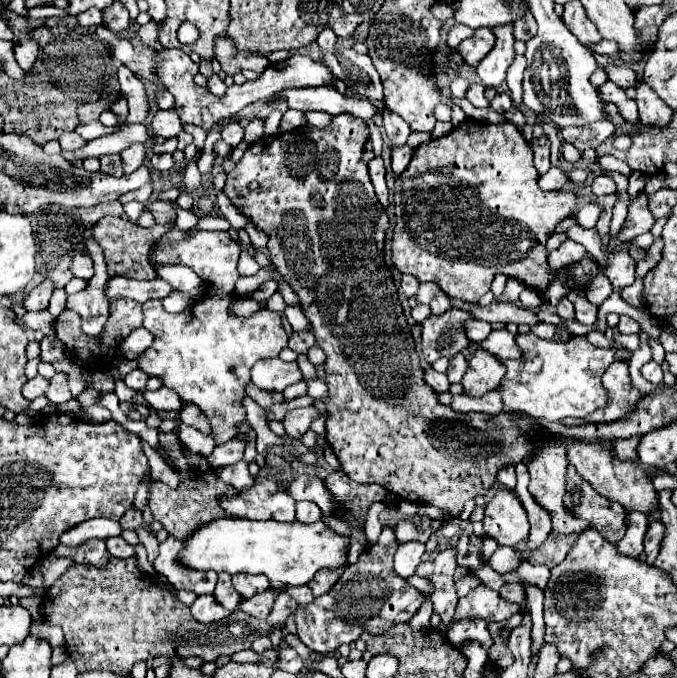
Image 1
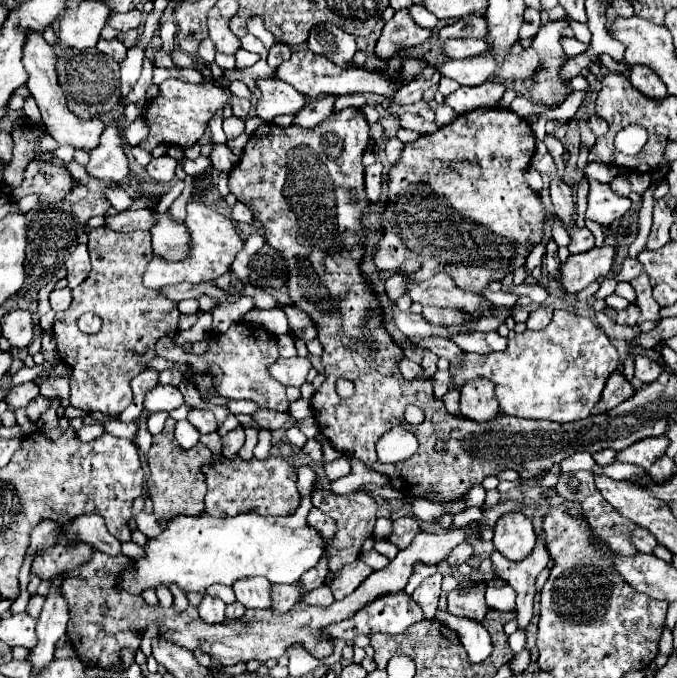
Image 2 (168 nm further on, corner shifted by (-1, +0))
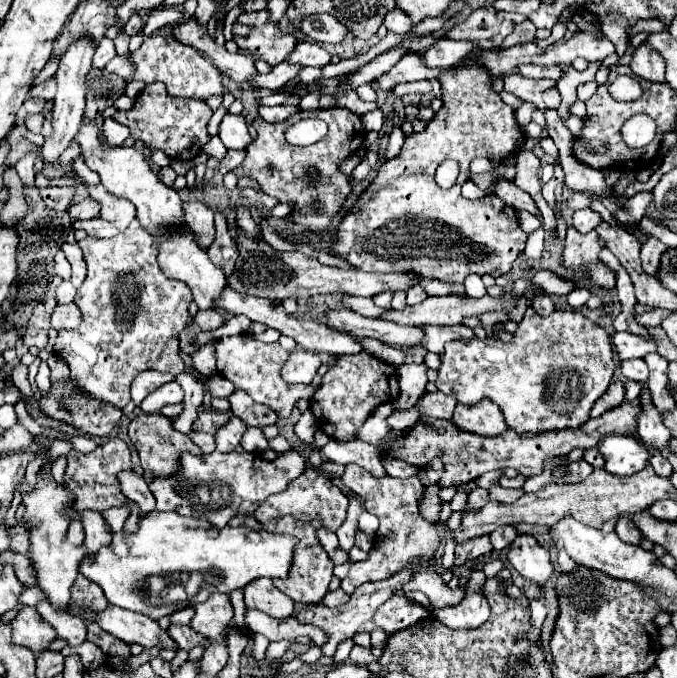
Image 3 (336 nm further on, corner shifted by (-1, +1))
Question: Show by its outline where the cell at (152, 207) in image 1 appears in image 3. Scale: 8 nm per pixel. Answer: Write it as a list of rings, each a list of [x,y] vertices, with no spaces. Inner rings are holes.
[[[104,219],[76,221],[74,227],[76,227],[76,229],[84,229],[84,231],[86,231],[88,235],[92,235],[92,237],[114,237],[114,235],[118,235],[118,229],[116,229],[112,223],[104,221]]]

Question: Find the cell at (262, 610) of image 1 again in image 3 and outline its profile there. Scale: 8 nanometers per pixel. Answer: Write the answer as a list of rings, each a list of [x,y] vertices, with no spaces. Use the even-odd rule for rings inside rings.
[[[306,469],[300,477],[290,481],[286,491],[270,495],[256,509],[254,517],[268,533],[280,533],[280,535],[286,533],[298,539],[298,545],[294,545],[294,565],[288,577],[274,581],[274,585],[298,605],[320,603],[322,597],[328,593],[328,583],[332,579],[334,563],[320,545],[316,537],[316,529],[326,527],[328,531],[336,531],[346,519],[346,509],[348,509],[348,497],[320,469]]]

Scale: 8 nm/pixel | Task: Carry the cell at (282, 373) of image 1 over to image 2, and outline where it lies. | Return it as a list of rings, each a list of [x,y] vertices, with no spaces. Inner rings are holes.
[[[278,358],[272,366],[270,366],[270,376],[276,378],[280,384],[284,386],[302,386],[306,380],[308,370],[312,368],[308,358]]]

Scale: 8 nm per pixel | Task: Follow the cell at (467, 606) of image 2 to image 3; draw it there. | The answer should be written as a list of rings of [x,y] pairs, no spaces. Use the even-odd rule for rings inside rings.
[[[346,465],[346,471],[342,475],[342,483],[352,489],[356,495],[362,497],[364,507],[368,513],[374,513],[380,519],[380,527],[376,531],[374,537],[374,547],[368,553],[366,561],[354,563],[350,567],[348,577],[342,581],[342,589],[346,593],[352,593],[358,585],[362,583],[370,583],[370,581],[382,581],[388,579],[392,575],[396,575],[398,571],[412,567],[414,561],[418,561],[416,569],[414,569],[414,577],[410,579],[410,583],[406,583],[402,589],[404,593],[410,591],[422,591],[430,597],[432,603],[432,613],[436,609],[444,609],[450,605],[456,605],[462,597],[464,597],[464,587],[452,591],[450,587],[446,587],[440,579],[440,575],[436,573],[434,567],[434,559],[436,549],[440,545],[440,535],[436,529],[436,523],[424,519],[420,515],[420,499],[424,495],[424,485],[418,477],[410,477],[410,479],[392,479],[392,477],[374,477],[370,475],[366,469],[358,467],[358,465]]]

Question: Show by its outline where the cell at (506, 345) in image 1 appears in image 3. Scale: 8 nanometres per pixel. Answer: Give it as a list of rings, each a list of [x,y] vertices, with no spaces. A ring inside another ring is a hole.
[[[426,325],[420,327],[426,331],[426,349],[432,353],[442,353],[446,341],[454,339],[472,339],[474,333],[470,327],[464,325],[452,325],[452,327],[440,327],[440,325]]]

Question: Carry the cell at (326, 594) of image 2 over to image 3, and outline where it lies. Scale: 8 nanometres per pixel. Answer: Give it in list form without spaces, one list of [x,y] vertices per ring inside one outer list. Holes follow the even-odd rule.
[[[336,589],[336,591],[328,591],[322,599],[322,603],[326,607],[338,607],[338,605],[344,605],[346,601],[350,599],[350,595],[344,591],[344,589]]]

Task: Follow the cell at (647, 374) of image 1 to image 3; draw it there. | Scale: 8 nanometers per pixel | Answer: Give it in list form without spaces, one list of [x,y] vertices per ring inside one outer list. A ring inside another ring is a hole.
[[[628,359],[620,363],[620,373],[630,379],[630,381],[638,381],[638,383],[646,383],[648,381],[648,365],[644,359]]]

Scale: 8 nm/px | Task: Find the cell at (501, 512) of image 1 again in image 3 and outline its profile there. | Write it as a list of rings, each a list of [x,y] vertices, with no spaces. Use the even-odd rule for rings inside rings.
[[[520,535],[512,543],[508,561],[524,579],[538,583],[540,587],[554,577],[554,563],[550,553],[530,535]]]

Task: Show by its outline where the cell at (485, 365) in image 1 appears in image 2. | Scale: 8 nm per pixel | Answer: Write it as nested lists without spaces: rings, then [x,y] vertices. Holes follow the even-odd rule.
[[[474,378],[460,388],[460,414],[482,422],[494,418],[498,410],[498,400],[494,398],[494,382],[488,378]]]

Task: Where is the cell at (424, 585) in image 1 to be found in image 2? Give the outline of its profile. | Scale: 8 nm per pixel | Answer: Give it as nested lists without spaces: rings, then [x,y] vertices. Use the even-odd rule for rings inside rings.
[[[368,550],[368,552],[362,552],[362,556],[360,556],[370,568],[374,568],[374,570],[380,570],[380,568],[386,568],[386,564],[390,564],[390,560],[386,558],[386,556],[382,556],[382,554],[378,554],[376,550]]]

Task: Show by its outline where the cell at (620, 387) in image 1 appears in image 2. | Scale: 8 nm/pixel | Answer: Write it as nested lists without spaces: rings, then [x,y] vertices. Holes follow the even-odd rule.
[[[618,370],[614,374],[610,374],[610,378],[606,380],[602,398],[598,402],[598,406],[592,409],[593,415],[604,414],[608,410],[612,410],[614,406],[622,404],[624,400],[628,400],[634,394],[634,386],[624,378],[624,374],[620,374]]]

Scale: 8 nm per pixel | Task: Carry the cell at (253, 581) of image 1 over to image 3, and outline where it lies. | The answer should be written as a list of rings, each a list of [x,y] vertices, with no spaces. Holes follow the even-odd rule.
[[[256,579],[250,585],[244,587],[244,595],[246,595],[246,605],[250,609],[258,609],[268,613],[274,619],[282,619],[282,617],[292,617],[294,615],[294,601],[290,601],[290,597],[286,597],[282,591],[278,591],[272,585],[272,579]]]

